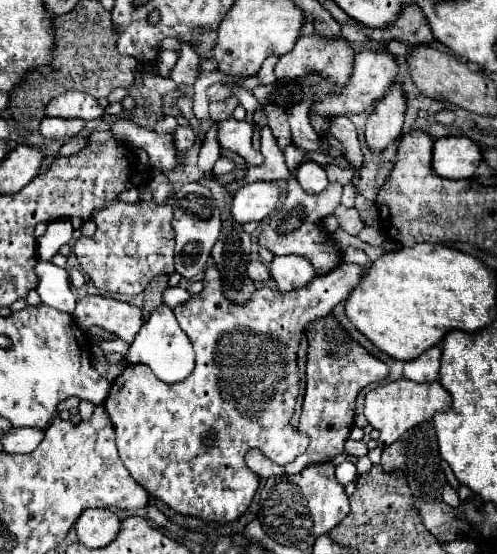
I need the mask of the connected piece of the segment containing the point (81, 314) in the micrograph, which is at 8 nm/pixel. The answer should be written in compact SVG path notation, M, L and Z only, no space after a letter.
M83 297L75 309L75 323L81 329L93 325L111 331L113 335L133 343L143 321L143 311L135 305L121 303L111 297Z

